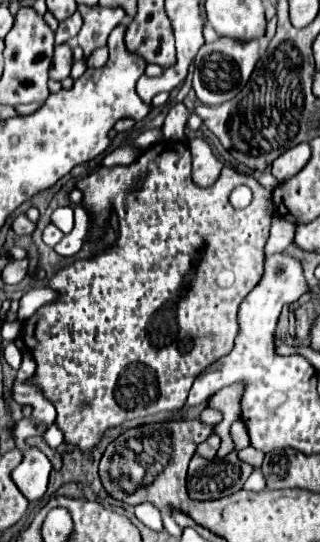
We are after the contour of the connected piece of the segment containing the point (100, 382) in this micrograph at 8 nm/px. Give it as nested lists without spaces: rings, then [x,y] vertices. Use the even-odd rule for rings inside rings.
[[[158,142],[150,148],[146,148],[132,164],[128,166],[112,166],[112,168],[100,168],[96,172],[92,172],[90,176],[76,180],[76,188],[82,192],[82,206],[88,208],[90,212],[90,220],[92,222],[108,222],[112,214],[118,216],[118,237],[116,243],[104,253],[89,260],[76,261],[68,268],[60,270],[52,280],[50,286],[60,290],[60,296],[56,302],[42,306],[30,320],[22,322],[22,330],[20,336],[26,344],[26,348],[30,350],[32,358],[36,360],[36,372],[32,378],[26,380],[26,384],[38,386],[44,394],[46,400],[50,400],[56,408],[56,426],[62,430],[64,434],[64,442],[70,446],[76,446],[82,454],[92,452],[98,442],[102,440],[104,432],[109,430],[120,430],[123,433],[126,430],[124,422],[132,420],[132,428],[156,422],[160,419],[161,412],[172,412],[172,410],[180,410],[186,402],[188,390],[194,382],[194,378],[208,368],[210,364],[214,364],[218,358],[222,358],[224,354],[228,354],[234,346],[234,336],[238,330],[236,324],[236,312],[240,302],[250,294],[250,290],[260,282],[262,274],[264,274],[264,244],[268,240],[270,234],[270,224],[272,224],[272,194],[260,184],[256,182],[254,176],[248,174],[240,174],[230,166],[224,166],[218,180],[210,186],[210,188],[202,188],[198,184],[194,184],[192,176],[192,156],[190,150],[186,148],[184,142]],[[252,182],[252,192],[254,192],[254,200],[252,206],[244,208],[244,210],[234,210],[228,202],[230,192],[240,186]]]

